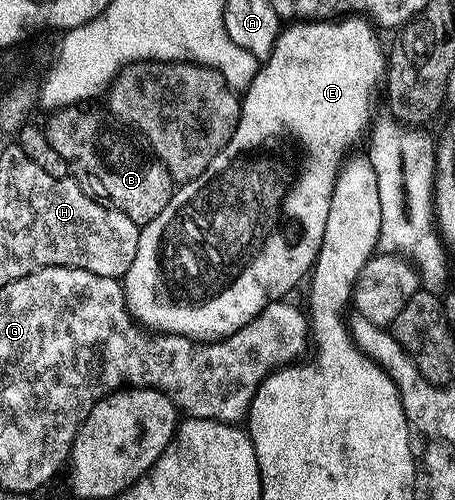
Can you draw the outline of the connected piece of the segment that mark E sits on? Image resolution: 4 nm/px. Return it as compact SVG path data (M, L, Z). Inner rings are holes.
M345 18L342 20L326 20L324 22L305 22L304 24L289 24L282 29L277 37L275 48L271 56L260 63L255 80L244 91L241 98L241 115L237 121L235 132L231 140L213 157L211 172L191 178L188 182L180 183L174 189L171 200L159 216L141 226L139 248L135 252L135 260L131 268L125 273L123 282L139 293L145 294L149 301L149 314L153 318L165 318L165 324L170 335L184 335L198 339L198 334L206 334L209 340L226 338L228 334L239 332L263 308L271 302L280 302L286 297L288 290L293 290L301 281L306 281L310 273L309 261L315 257L315 252L321 250L320 229L325 225L327 199L333 194L333 185L337 179L337 171L342 165L342 155L339 152L348 151L349 145L345 142L345 134L353 130L361 130L361 122L365 122L365 90L369 90L369 82L373 82L373 64L379 61L379 55L373 51L369 41L373 38L374 27L361 18Z

